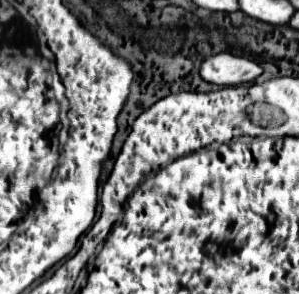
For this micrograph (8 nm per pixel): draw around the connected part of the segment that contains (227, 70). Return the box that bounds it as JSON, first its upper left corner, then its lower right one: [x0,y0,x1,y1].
[201,53,263,85]

